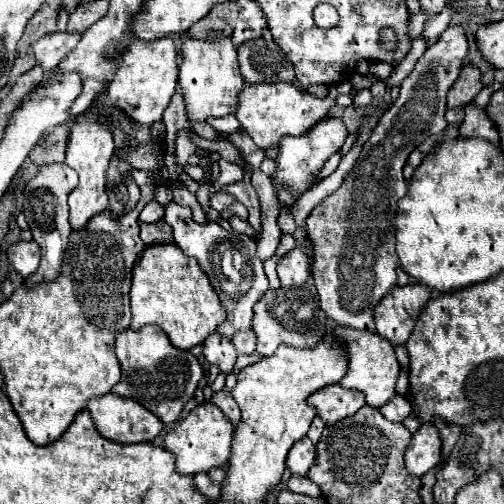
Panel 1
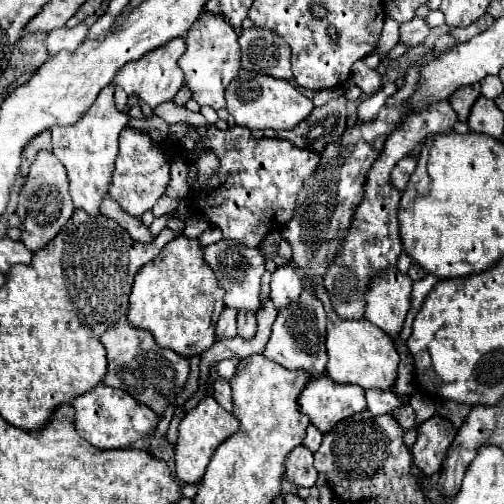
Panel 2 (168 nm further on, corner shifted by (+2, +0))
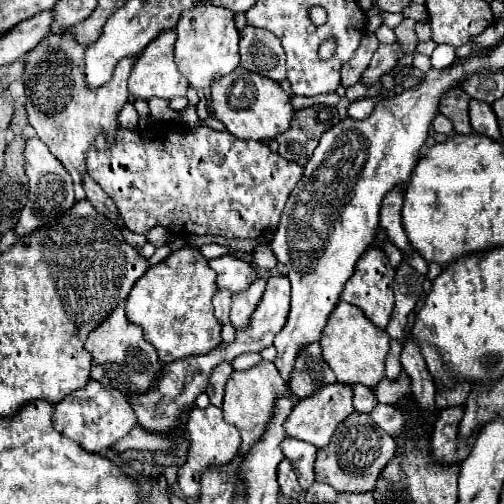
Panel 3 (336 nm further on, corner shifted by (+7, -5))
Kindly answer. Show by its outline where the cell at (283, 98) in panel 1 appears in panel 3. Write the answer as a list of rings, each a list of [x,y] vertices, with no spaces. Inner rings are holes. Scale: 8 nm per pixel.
[[[243,66],[213,82],[211,104],[215,108],[215,118],[219,118],[233,136],[243,140],[275,138],[277,134],[289,128],[289,120],[295,114],[289,96],[275,80],[269,80],[261,74],[253,74]]]

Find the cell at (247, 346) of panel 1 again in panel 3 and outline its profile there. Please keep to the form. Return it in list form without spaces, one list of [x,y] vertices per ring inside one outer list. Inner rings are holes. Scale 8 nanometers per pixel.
[[[257,278],[249,290],[233,294],[231,298],[231,322],[237,330],[243,330],[249,324],[249,316],[257,308],[257,302],[261,300],[261,294],[265,292],[265,280]]]

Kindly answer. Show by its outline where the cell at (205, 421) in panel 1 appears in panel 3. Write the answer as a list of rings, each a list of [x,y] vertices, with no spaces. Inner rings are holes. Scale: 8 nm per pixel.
[[[207,406],[207,408],[195,408],[189,414],[187,420],[187,434],[189,434],[189,458],[183,468],[179,468],[179,488],[185,496],[199,496],[201,494],[201,474],[207,466],[223,466],[229,464],[237,452],[239,452],[239,432],[235,430],[233,424],[227,424],[223,420],[221,408],[217,406]]]

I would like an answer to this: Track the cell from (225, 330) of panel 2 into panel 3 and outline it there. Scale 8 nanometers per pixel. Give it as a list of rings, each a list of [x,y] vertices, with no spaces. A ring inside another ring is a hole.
[[[217,290],[213,296],[213,306],[215,306],[215,316],[221,320],[221,324],[229,322],[229,310],[231,310],[231,294],[229,290]]]

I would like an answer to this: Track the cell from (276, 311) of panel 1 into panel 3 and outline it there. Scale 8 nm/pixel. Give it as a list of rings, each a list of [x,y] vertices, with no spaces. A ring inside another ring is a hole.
[[[315,342],[313,346],[307,346],[305,350],[301,350],[301,354],[297,356],[297,362],[295,362],[295,370],[291,374],[293,394],[299,400],[303,400],[333,382],[335,382],[335,374],[323,360],[319,344]]]

